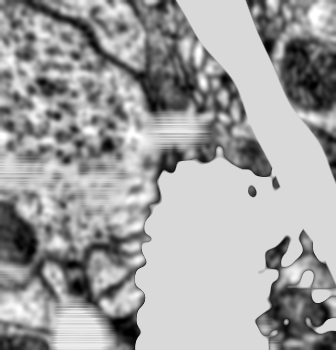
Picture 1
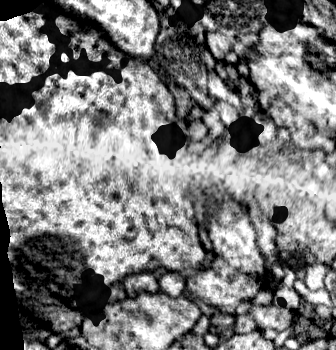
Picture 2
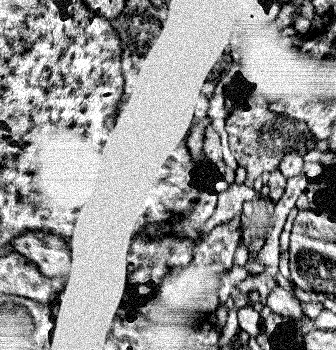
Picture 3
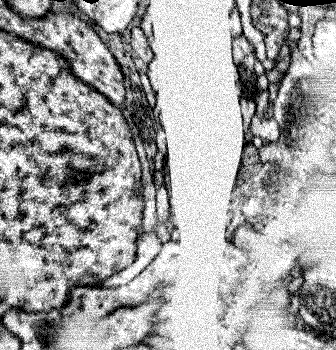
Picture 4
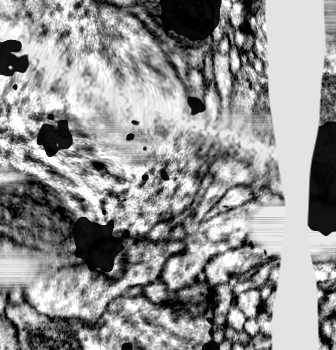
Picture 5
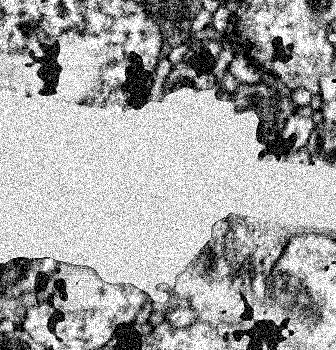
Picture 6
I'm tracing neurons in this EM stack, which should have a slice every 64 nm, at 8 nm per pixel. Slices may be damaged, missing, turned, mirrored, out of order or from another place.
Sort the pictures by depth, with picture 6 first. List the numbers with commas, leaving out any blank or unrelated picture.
6, 2, 5, 3, 1, 4

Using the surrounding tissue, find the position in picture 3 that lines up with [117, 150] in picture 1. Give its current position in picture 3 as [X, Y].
[84, 107]

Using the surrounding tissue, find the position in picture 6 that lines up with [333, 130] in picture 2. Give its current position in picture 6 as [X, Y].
[319, 76]

